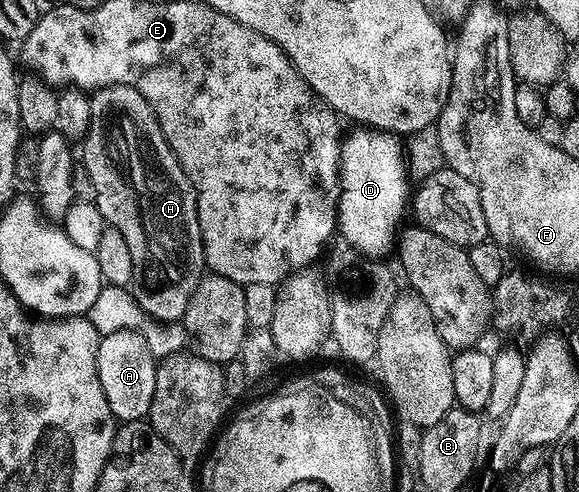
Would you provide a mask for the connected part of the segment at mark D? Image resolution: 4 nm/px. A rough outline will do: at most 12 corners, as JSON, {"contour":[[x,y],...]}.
{"contour":[[352,128],[337,229],[386,258],[409,205],[400,138]]}

